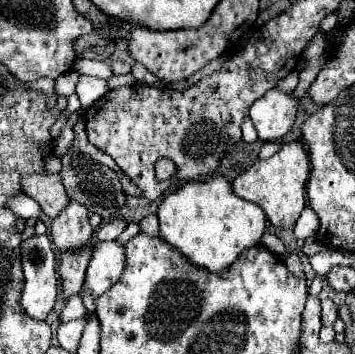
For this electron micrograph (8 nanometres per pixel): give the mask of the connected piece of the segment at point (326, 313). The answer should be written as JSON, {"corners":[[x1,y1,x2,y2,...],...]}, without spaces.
{"corners":[[321,299,321,321,323,325,333,325,337,319,337,307,331,299]]}

